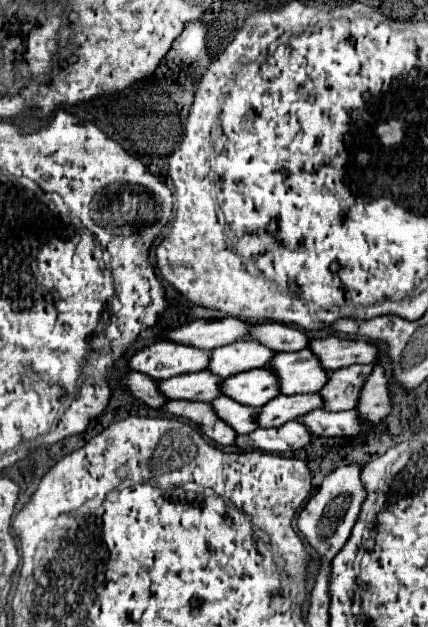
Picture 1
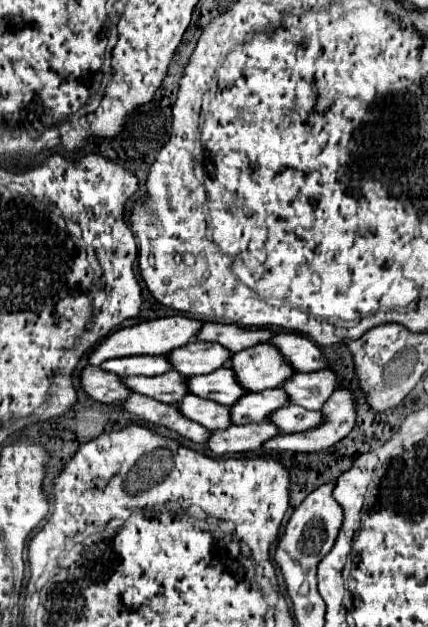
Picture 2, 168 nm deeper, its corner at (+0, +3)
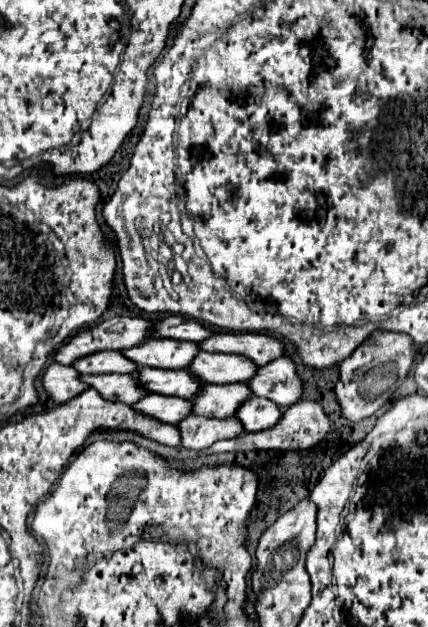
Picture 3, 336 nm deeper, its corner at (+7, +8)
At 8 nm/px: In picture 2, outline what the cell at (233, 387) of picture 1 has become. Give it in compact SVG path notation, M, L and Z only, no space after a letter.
M217 369L209 375L199 375L199 377L189 377L187 379L189 391L205 397L205 399L213 399L221 405L235 405L235 401L239 401L239 397L243 397L243 393L247 393L247 389L243 389L243 385L239 385L239 381L235 381L235 373L231 373L231 369Z

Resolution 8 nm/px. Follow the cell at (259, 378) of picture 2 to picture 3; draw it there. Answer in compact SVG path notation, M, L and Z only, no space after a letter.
M198 352L196 360L188 366L188 372L206 384L232 384L246 382L256 374L256 364L244 356Z

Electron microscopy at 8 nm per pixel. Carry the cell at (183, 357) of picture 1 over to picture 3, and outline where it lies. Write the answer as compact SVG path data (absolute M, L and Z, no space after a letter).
M94 352L92 356L84 356L76 360L76 364L72 366L80 374L108 374L108 372L132 374L138 370L138 366L128 358L124 358L120 352Z

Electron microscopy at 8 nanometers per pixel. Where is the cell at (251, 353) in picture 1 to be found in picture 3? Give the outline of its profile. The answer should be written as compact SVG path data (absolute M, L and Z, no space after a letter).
M160 338L148 340L148 344L140 344L140 348L126 348L122 354L140 364L140 368L150 366L162 370L182 370L194 360L196 352L200 352L198 344Z

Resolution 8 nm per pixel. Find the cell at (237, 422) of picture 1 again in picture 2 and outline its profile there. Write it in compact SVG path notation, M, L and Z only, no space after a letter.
M189 393L181 405L181 413L197 423L201 423L207 429L227 429L231 423L231 411L225 405L215 405L215 401L207 401L203 397L195 397Z

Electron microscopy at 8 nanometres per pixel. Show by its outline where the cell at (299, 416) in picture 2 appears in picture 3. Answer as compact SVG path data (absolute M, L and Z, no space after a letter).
M250 396L244 404L240 404L240 412L234 418L240 420L244 432L258 432L264 428L272 428L280 420L282 412L270 400L260 400Z

